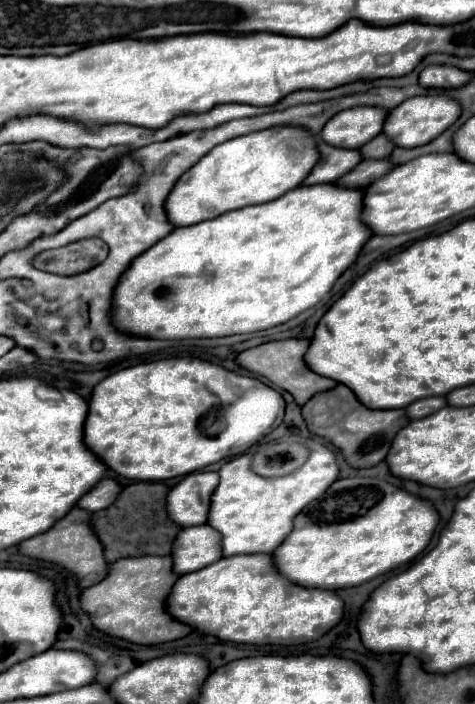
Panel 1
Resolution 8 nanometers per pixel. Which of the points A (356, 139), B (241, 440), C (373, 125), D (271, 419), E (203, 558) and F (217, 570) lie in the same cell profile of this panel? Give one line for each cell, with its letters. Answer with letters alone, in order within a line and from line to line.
A C
B D
E
F

